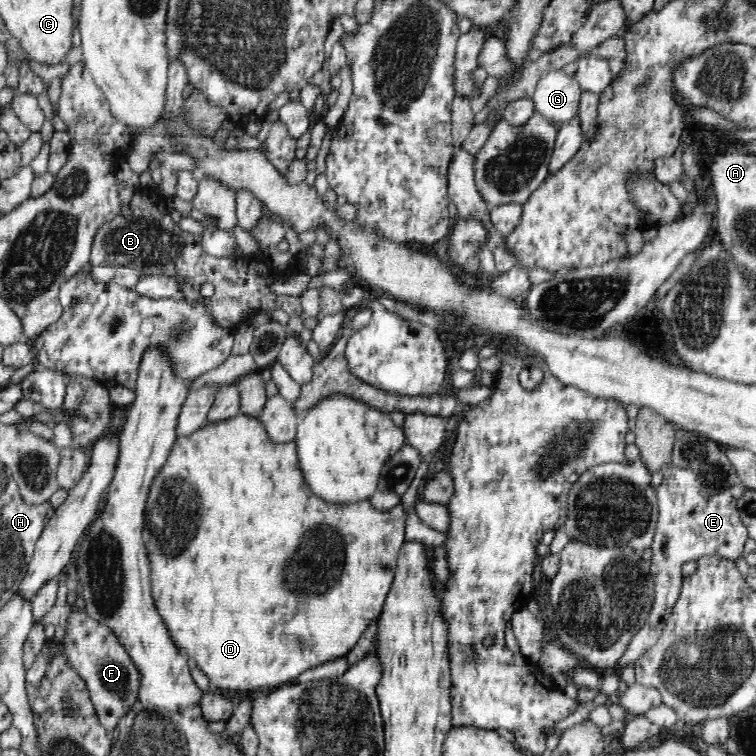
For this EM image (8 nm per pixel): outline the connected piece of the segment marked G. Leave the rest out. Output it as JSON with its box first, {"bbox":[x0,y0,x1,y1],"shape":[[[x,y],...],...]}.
{"bbox":[531,69,582,129],"shape":[[[558,69],[542,74],[531,99],[535,112],[560,129],[579,114],[582,95],[579,82]]]}

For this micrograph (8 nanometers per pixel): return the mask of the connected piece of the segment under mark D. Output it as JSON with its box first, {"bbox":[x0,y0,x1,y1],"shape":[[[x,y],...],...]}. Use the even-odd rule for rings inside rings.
{"bbox":[143,413,407,691],"shape":[[[242,413],[219,423],[206,422],[194,434],[174,441],[167,464],[164,464],[163,470],[160,470],[159,475],[155,477],[151,491],[148,492],[143,539],[151,568],[153,601],[177,650],[196,662],[197,667],[209,678],[214,691],[262,691],[268,689],[268,686],[272,686],[274,690],[274,686],[285,686],[286,682],[298,678],[304,671],[320,666],[324,662],[346,657],[370,621],[378,619],[382,614],[387,594],[391,589],[397,558],[401,546],[407,541],[404,537],[406,536],[404,503],[400,502],[389,511],[380,512],[369,500],[333,506],[318,499],[306,486],[304,476],[301,475],[296,447],[294,440],[284,444],[273,443],[259,418],[252,418]],[[324,596],[328,598],[328,602],[318,604],[318,598]]]}

